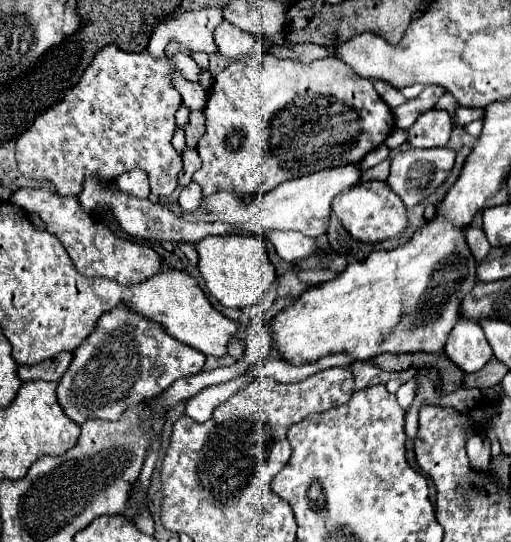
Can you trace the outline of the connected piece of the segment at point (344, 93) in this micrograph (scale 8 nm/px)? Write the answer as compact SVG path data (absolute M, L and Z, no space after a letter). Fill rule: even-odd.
M270 53L254 55L248 61L234 61L218 73L204 107L204 117L206 133L196 147L202 167L192 177L192 181L202 187L204 195L236 189L240 195L250 197L288 179L340 167L344 163L356 163L368 151L382 145L396 127L392 109L376 93L372 81L356 77L340 59L330 57L302 65L290 59L276 59ZM294 69L304 69L304 73L296 75ZM272 151L288 151L288 171L280 167L280 159L276 159Z

